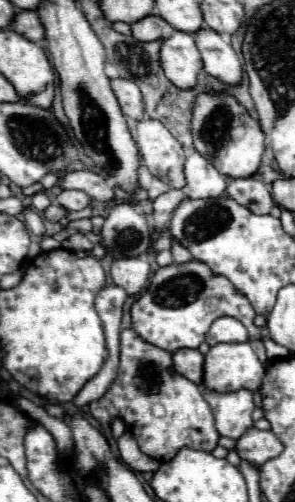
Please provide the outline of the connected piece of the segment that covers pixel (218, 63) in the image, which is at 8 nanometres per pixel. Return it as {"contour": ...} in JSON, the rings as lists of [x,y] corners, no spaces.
{"contour":[[[210,28],[194,32],[194,40],[204,64],[204,70],[224,84],[238,84],[242,78],[242,64],[230,46],[230,38]]]}

